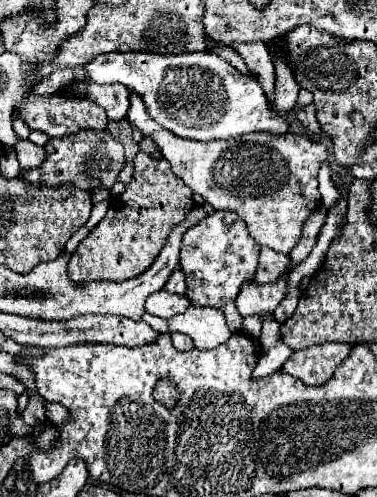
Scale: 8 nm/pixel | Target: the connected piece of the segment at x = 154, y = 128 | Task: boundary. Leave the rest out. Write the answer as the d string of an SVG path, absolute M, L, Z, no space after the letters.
M129 96L131 106L127 122L141 130L143 136L151 138L165 160L169 160L171 170L179 176L195 194L203 196L215 210L233 210L249 226L249 234L257 244L267 246L275 252L289 254L301 238L301 230L321 204L317 190L317 172L327 160L329 152L323 142L315 142L305 134L265 134L253 132L227 140L195 142L175 136L161 124L149 118L141 96Z

